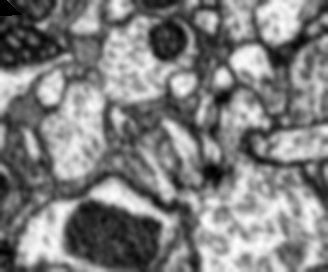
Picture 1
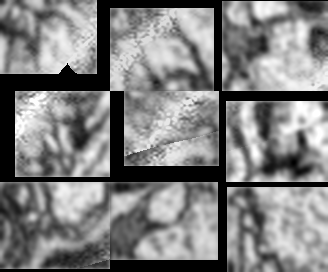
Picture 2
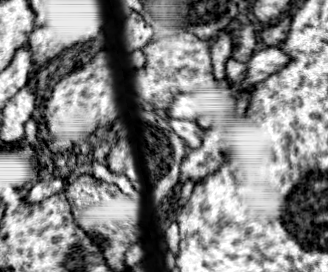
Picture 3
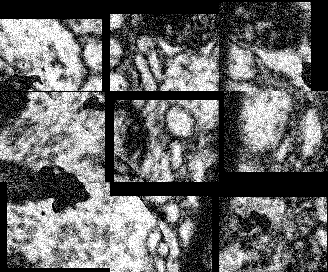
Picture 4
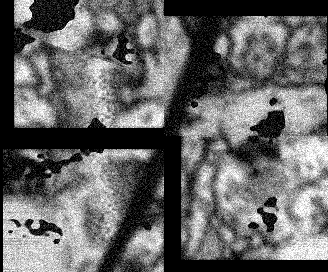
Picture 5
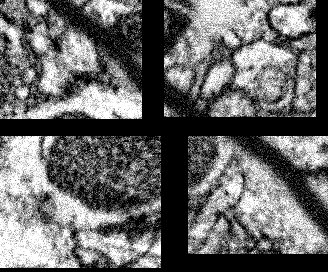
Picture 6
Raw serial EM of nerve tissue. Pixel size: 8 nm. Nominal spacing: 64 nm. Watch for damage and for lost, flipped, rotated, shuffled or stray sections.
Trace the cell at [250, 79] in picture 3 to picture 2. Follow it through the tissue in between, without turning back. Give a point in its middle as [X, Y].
[165, 56]

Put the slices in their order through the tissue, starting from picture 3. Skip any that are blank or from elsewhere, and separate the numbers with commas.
3, 4, 2, 1, 6, 5

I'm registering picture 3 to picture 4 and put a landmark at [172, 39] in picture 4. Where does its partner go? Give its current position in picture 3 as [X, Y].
[197, 18]

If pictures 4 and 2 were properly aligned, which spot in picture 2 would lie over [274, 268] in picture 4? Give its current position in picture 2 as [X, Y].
[56, 14]

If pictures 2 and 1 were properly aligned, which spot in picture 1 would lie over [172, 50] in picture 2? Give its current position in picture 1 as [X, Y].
[245, 54]

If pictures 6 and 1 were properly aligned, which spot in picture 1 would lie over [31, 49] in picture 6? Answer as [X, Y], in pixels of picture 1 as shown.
[46, 140]

